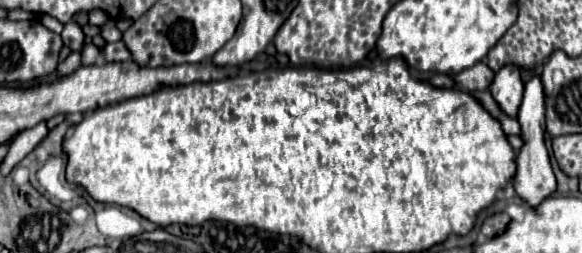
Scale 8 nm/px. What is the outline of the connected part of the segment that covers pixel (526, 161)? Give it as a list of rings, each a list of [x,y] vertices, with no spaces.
[[[532,76],[532,80],[528,80],[526,88],[524,88],[524,100],[518,112],[518,122],[520,122],[520,130],[522,130],[522,148],[516,154],[516,174],[514,174],[514,190],[516,194],[530,206],[538,206],[544,198],[548,198],[552,192],[556,192],[556,178],[550,166],[550,158],[548,158],[548,150],[544,146],[544,90],[542,90],[542,82],[538,76]]]

